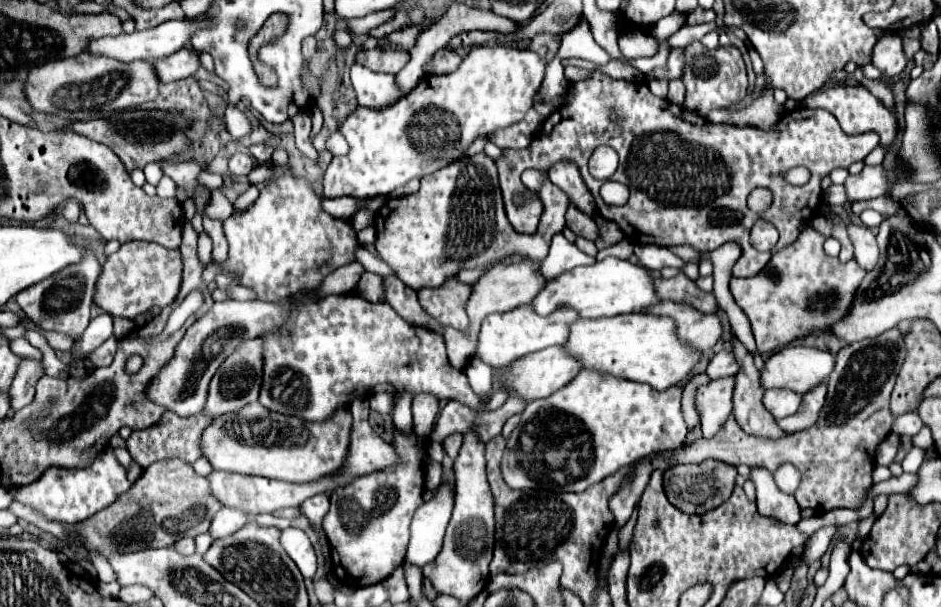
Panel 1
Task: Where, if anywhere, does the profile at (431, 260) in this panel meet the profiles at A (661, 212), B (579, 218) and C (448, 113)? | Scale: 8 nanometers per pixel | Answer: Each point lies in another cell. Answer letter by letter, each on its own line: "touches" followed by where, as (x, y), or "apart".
A: touches (505, 210)
B: touches (564, 214)
C: touches (444, 167)

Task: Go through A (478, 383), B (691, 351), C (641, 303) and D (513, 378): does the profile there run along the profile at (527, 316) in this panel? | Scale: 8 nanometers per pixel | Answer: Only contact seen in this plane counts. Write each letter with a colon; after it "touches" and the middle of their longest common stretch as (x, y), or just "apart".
A: touches (486, 363)
B: touches (569, 330)
C: touches (554, 310)
D: touches (530, 353)

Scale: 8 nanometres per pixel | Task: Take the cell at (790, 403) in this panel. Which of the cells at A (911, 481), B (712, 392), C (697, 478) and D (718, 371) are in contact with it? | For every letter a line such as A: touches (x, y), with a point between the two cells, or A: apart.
A: apart
B: apart
C: apart
D: apart

